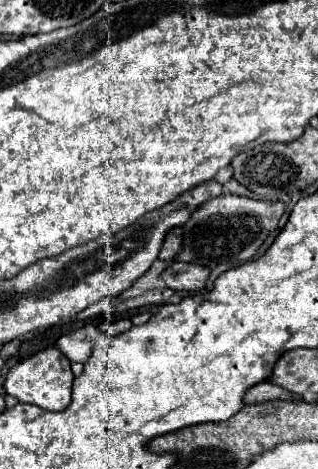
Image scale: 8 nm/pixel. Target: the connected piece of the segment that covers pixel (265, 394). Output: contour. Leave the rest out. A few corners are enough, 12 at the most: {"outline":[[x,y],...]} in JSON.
{"outline":[[261,381],[245,391],[243,403],[283,399],[287,391]]}

